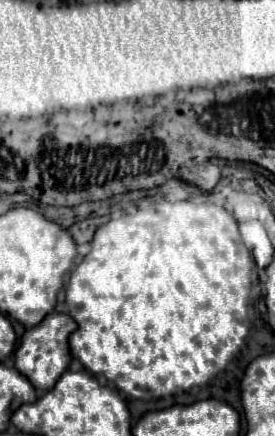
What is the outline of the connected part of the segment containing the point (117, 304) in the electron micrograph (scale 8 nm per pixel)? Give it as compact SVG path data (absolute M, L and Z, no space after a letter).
M163 200L149 208L139 208L135 214L113 218L95 230L89 254L77 264L77 268L71 272L69 282L65 286L65 304L69 308L69 316L77 322L77 330L69 336L71 356L77 358L91 374L103 374L121 392L125 392L133 398L141 398L141 400L149 400L153 396L175 394L177 390L189 390L193 386L203 386L213 376L217 376L233 360L233 356L239 352L239 348L245 344L245 338L251 328L251 322L247 316L251 274L253 274L253 260L251 260L249 250L239 240L237 220L215 204Z

